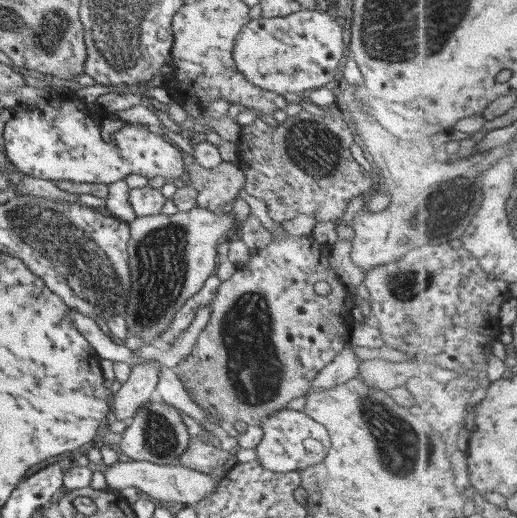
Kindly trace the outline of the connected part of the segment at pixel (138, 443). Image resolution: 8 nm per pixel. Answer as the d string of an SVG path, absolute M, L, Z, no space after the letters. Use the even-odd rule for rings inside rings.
M156 397L142 404L126 421L126 427L117 443L119 451L132 460L177 465L179 457L185 453L188 446L187 441L190 440L187 427L177 411L175 407L163 403Z

